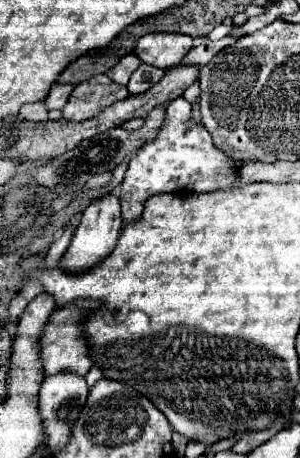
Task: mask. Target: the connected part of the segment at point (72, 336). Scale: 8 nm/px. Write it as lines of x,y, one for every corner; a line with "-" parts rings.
65,306
65,310
55,310
51,314
43,330
43,336
39,340
39,358
43,362
45,378
53,374
63,374
63,372
85,376
93,366
93,362
89,362
89,356
85,354
85,342
77,338
77,326
73,326
73,322
77,322
77,306

